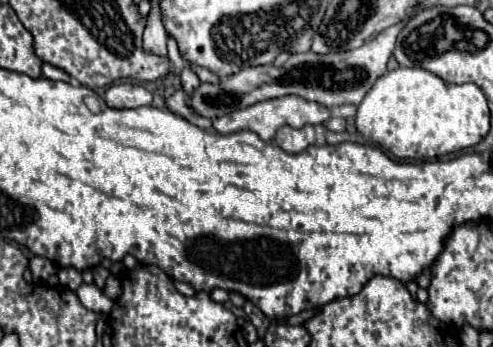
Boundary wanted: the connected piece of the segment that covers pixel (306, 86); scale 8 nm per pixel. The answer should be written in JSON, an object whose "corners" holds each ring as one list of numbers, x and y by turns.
{"corners":[[405,22,395,24,387,30,383,30,377,38,367,42,361,48,347,50,347,52,335,52,335,54,291,54,289,60,283,66,253,66,243,68,239,74,233,74,231,78,221,80,219,84,201,84,191,98,191,108,205,116,205,118,219,118,225,114,231,114,235,110,247,108,255,102,295,94,309,102,323,104,327,108,341,106,341,104,359,104,365,94,371,90,375,80,387,72,387,60,393,56,391,50,395,48,395,40,399,36,399,30,405,26]]}

